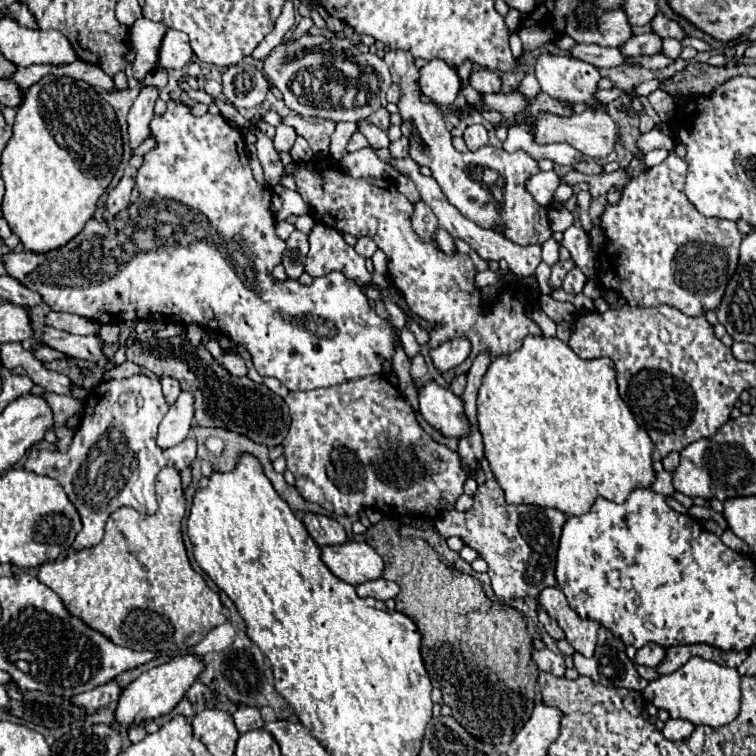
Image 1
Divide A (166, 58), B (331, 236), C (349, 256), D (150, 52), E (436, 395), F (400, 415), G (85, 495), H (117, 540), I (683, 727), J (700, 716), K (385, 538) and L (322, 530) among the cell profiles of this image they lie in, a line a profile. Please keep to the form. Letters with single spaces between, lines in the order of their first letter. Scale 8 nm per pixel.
A
B C
D
E
F
G
H
I
J
K
L

